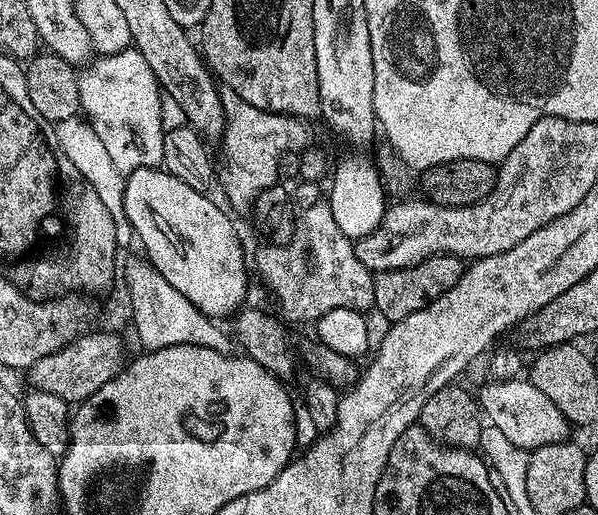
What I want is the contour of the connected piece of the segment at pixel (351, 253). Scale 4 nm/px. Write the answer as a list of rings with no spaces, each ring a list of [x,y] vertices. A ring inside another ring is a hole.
[[[328,201],[315,203],[306,208],[302,218],[300,215],[299,238],[305,241],[309,254],[300,240],[288,244],[265,244],[257,254],[257,270],[266,288],[277,294],[277,306],[281,309],[282,319],[313,324],[332,309],[360,312],[374,309],[374,271],[359,264],[359,256],[355,256],[354,239],[339,232],[339,224],[335,224],[335,216],[331,216]]]

